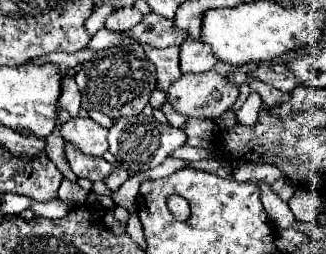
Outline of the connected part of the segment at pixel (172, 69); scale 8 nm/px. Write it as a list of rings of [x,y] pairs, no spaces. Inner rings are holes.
[[[144,46],[146,56],[154,62],[156,66],[156,78],[158,78],[158,88],[168,92],[168,86],[182,76],[180,66],[178,66],[178,54],[180,48],[172,46],[172,48],[152,48],[152,46]]]

